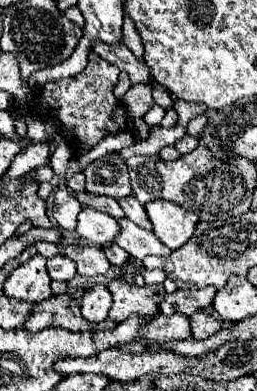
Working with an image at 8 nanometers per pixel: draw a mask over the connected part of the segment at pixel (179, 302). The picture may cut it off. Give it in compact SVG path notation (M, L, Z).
M203 287L203 289L177 289L171 295L165 295L163 305L159 305L159 309L165 315L173 315L173 313L183 313L183 315L191 315L199 309L207 309L213 303L217 289L215 287Z

